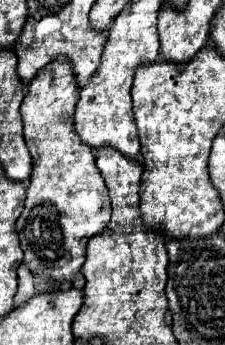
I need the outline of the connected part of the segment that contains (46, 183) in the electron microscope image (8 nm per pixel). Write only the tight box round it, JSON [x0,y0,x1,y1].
[16,58,110,280]

